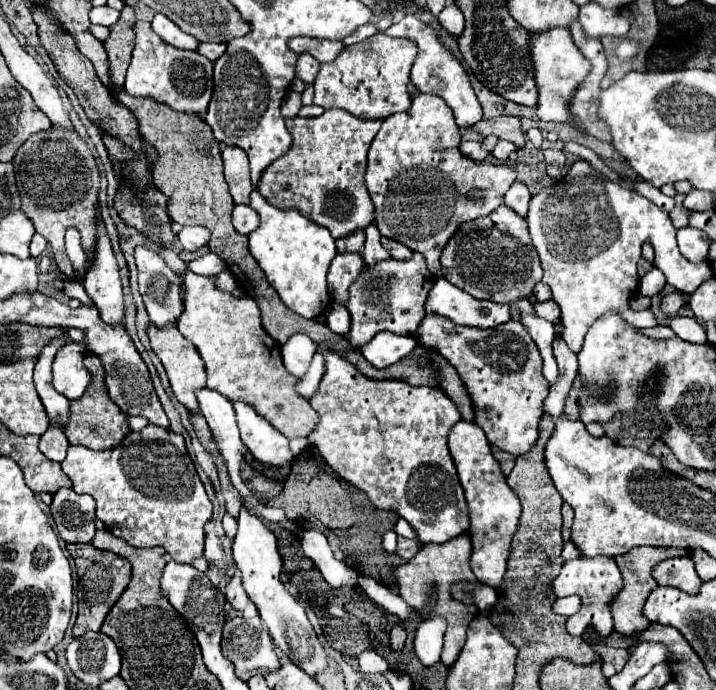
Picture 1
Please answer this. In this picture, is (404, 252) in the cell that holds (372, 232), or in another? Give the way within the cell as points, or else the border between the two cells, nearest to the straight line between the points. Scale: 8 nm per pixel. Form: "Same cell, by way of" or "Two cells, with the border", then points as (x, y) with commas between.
Two cells, with the border (382, 237), (380, 239), (380, 243), (383, 245), (383, 248), (385, 248), (385, 250), (388, 250), (388, 253), (391, 255), (391, 259)

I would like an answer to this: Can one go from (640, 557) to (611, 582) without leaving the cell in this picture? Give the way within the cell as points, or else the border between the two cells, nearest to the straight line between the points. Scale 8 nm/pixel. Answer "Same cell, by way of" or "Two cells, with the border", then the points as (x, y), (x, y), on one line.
Two cells, with the border (614, 557), (623, 577), (623, 587), (613, 596), (609, 604), (614, 622), (614, 630)

